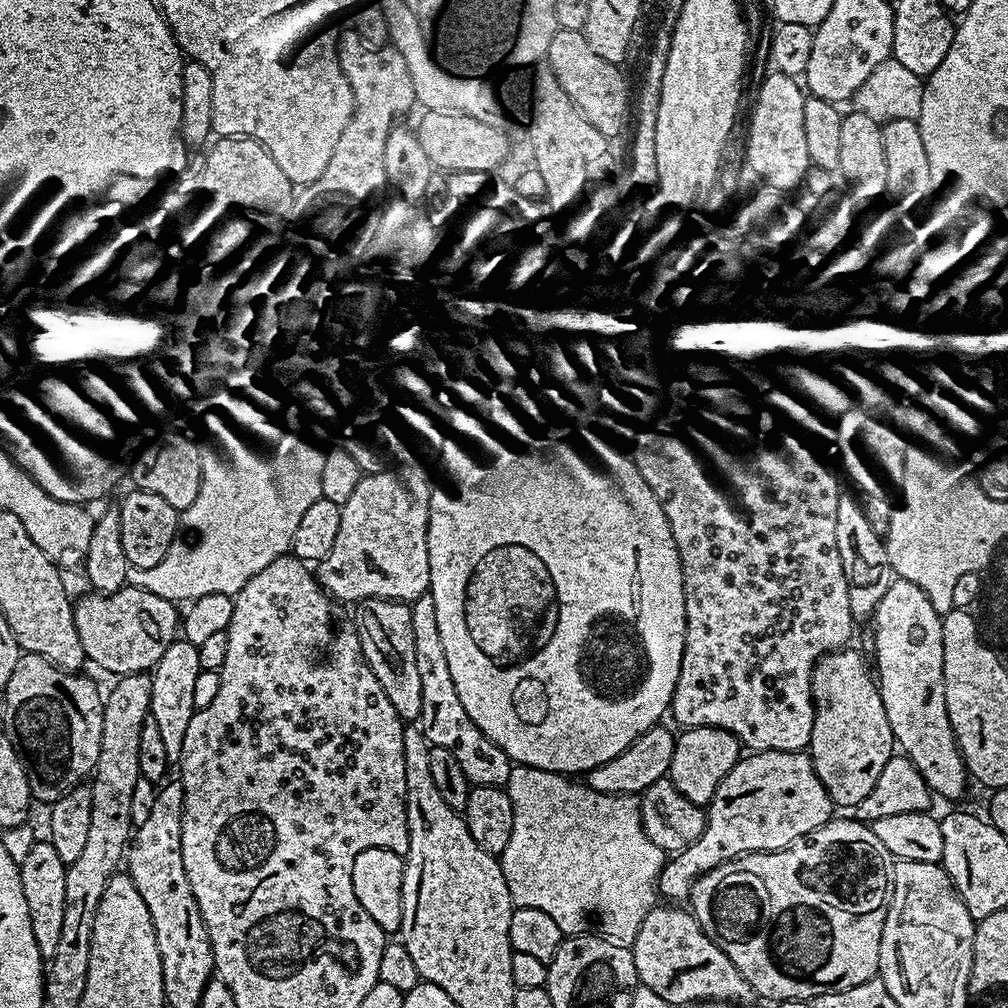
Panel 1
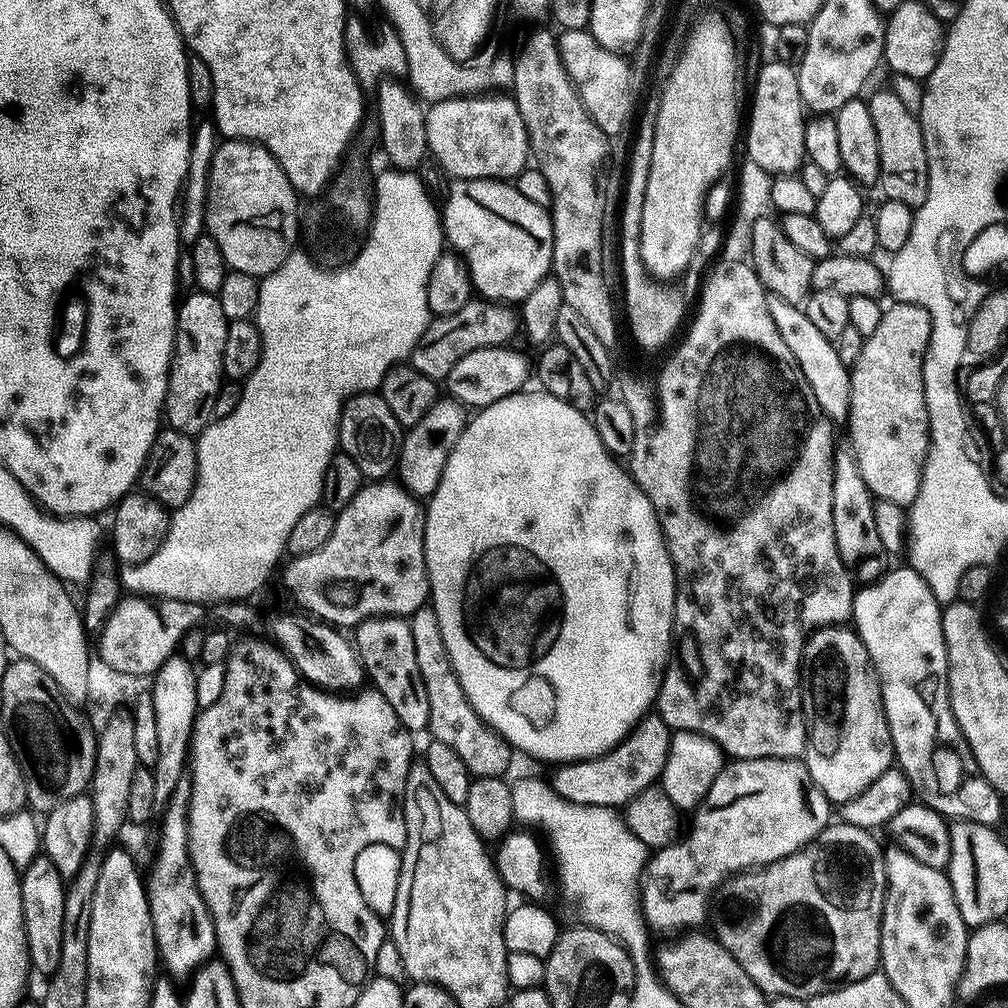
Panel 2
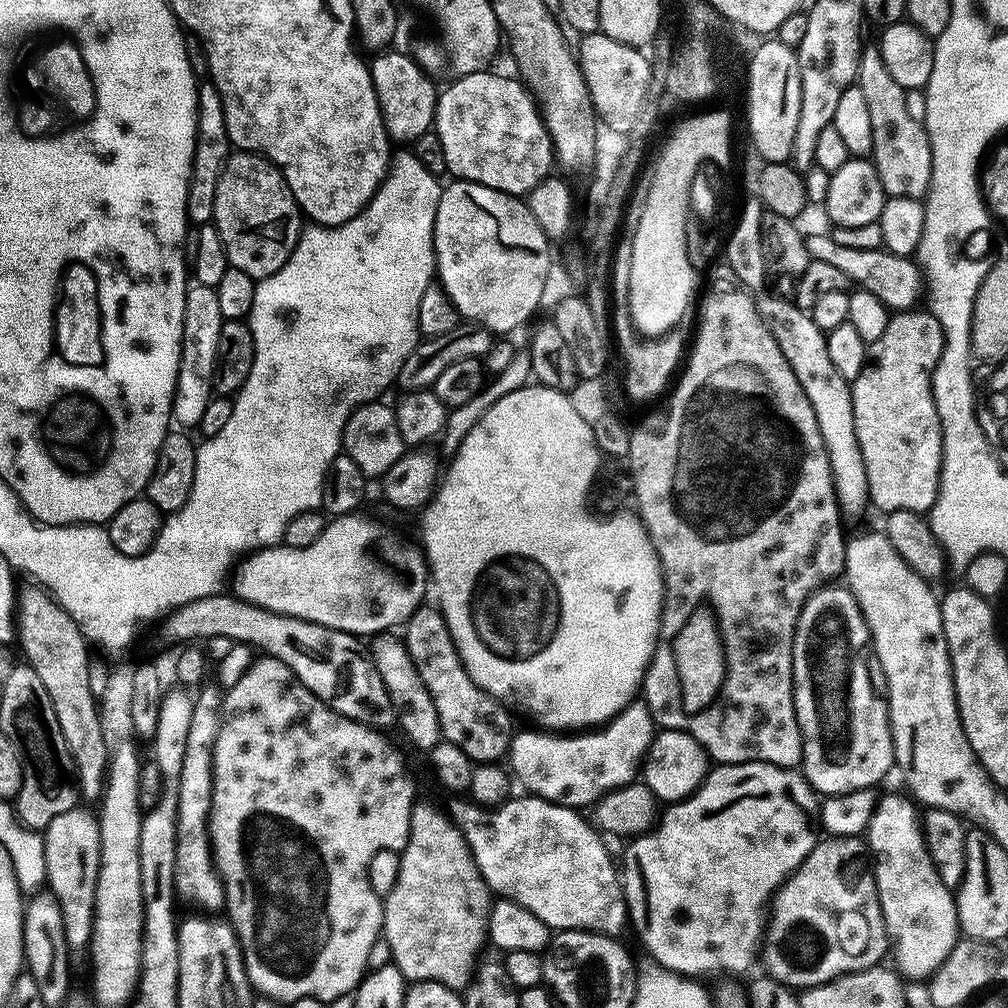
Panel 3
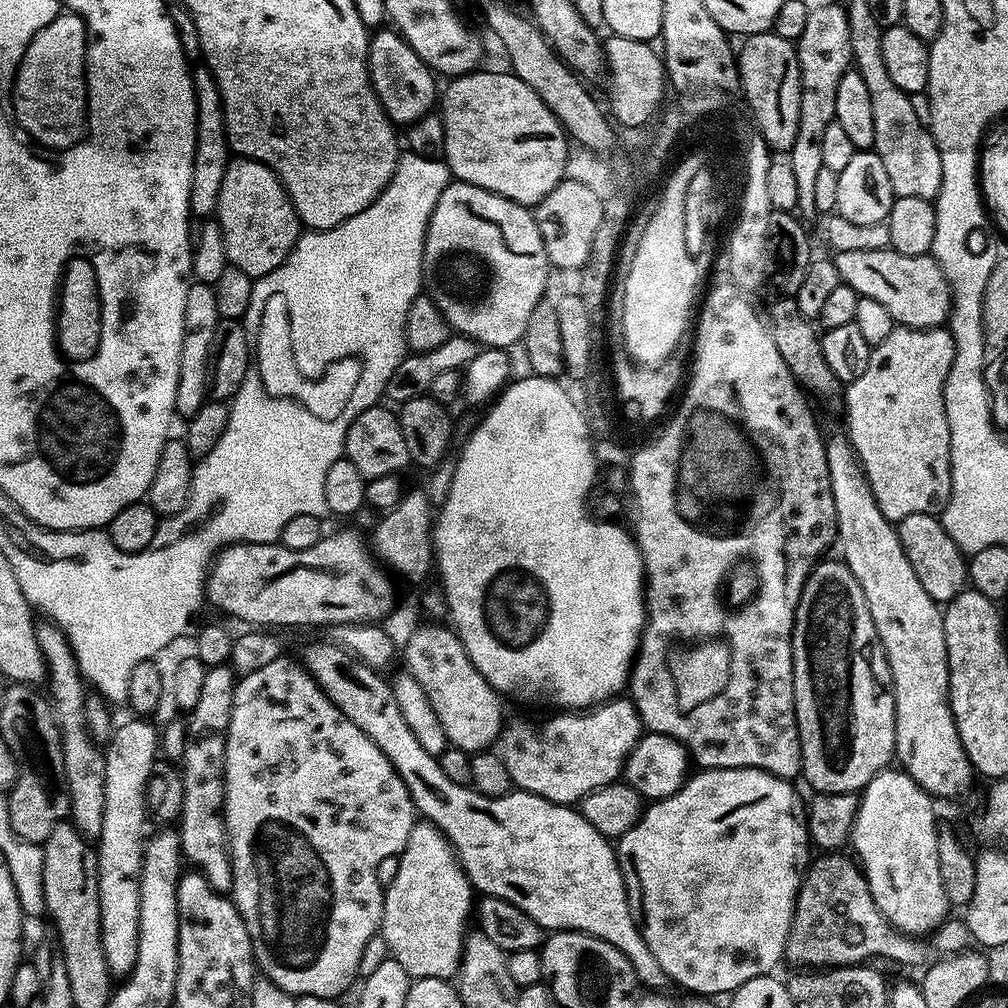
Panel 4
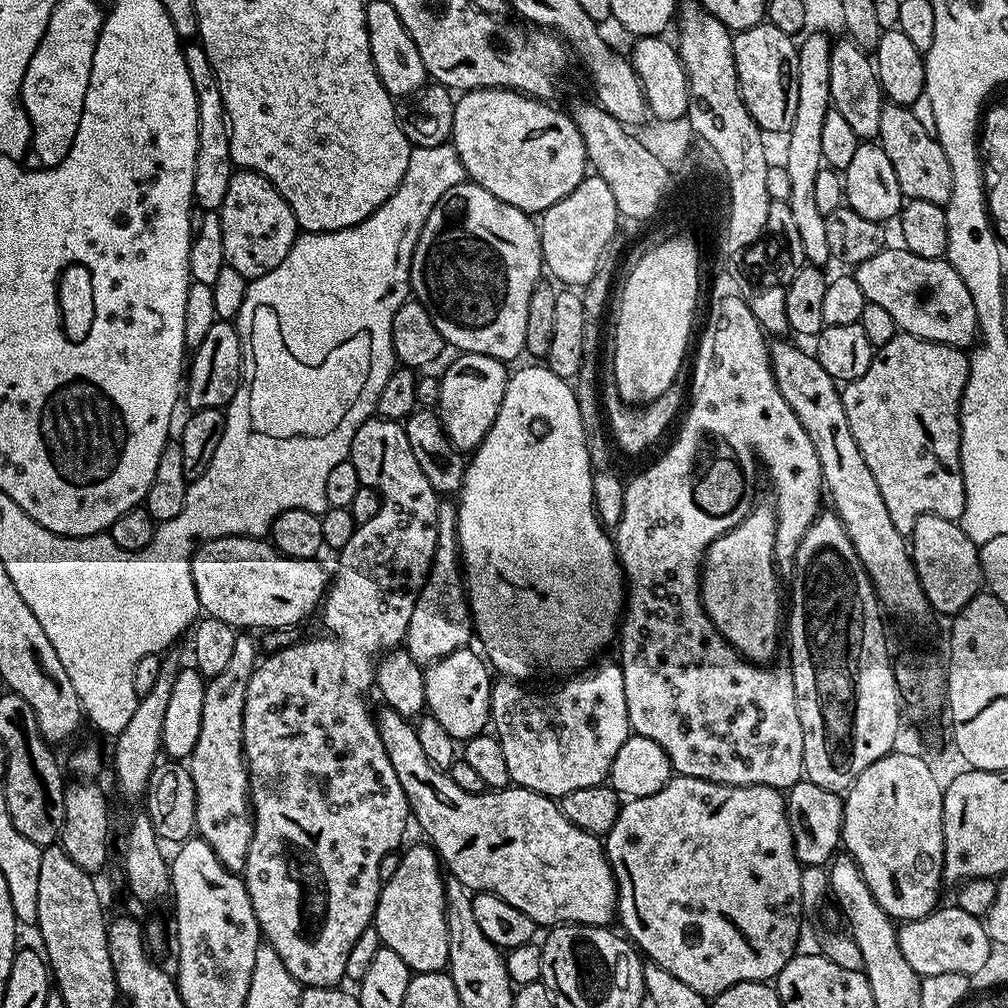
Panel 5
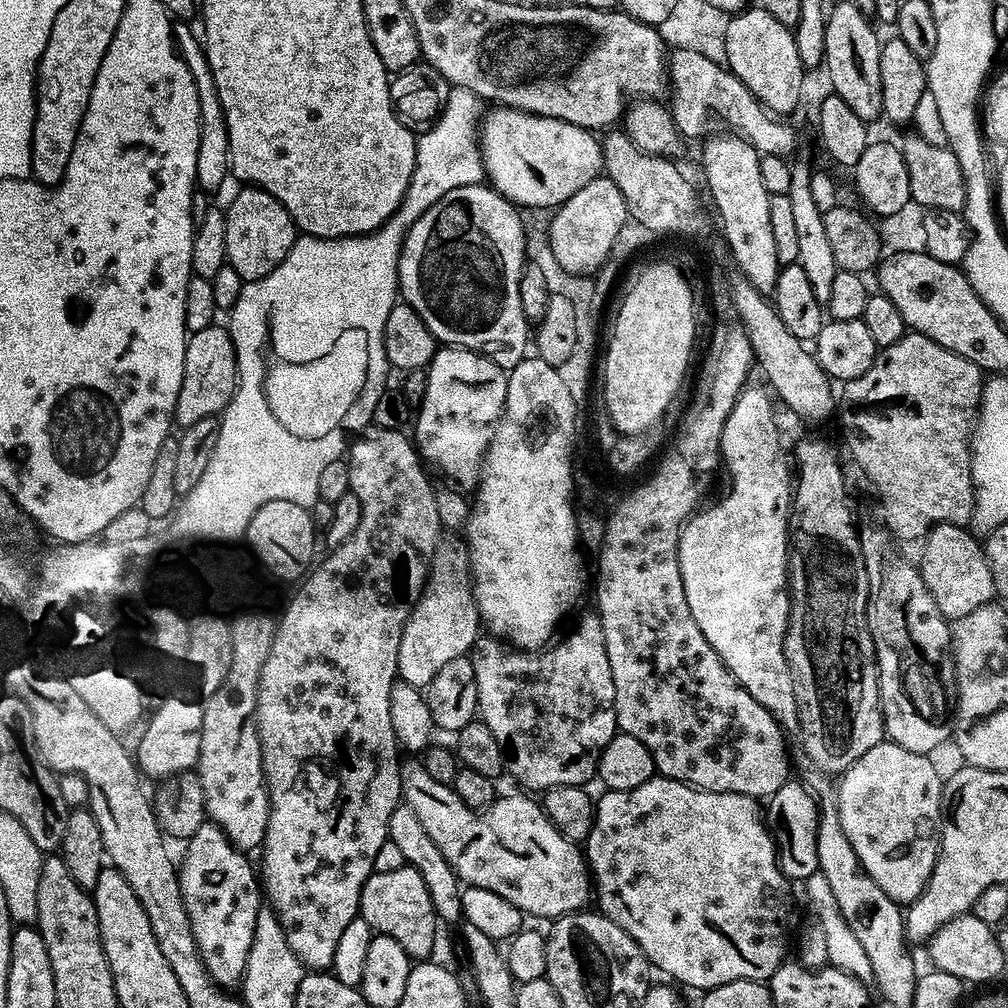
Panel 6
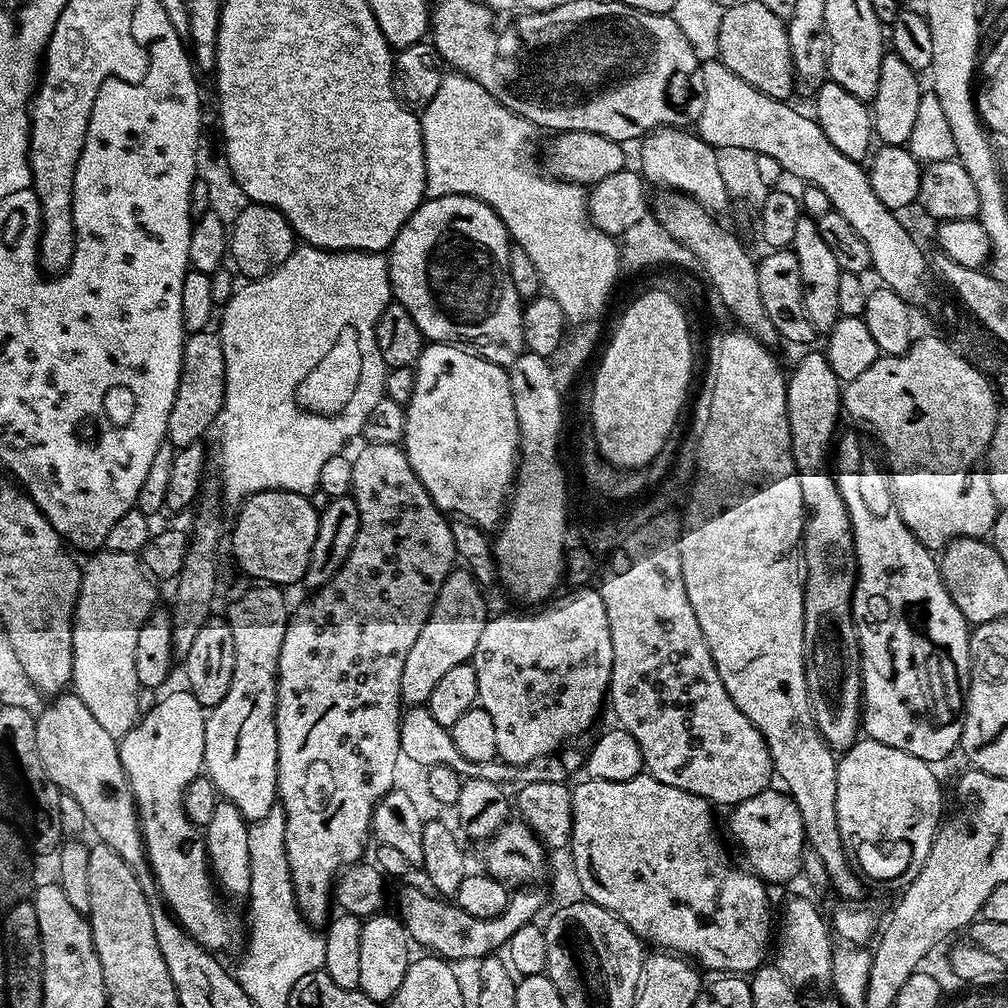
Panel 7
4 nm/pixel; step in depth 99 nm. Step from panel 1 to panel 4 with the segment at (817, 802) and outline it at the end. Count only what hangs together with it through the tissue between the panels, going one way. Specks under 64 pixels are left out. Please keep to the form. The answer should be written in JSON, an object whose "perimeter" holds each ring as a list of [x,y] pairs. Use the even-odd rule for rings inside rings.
{"perimeter":[[[706,768],[689,775],[678,791],[661,800],[651,801],[641,811],[640,821],[626,834],[619,837],[615,845],[616,857],[622,870],[624,885],[628,891],[628,905],[632,917],[639,928],[650,954],[658,958],[658,966],[666,970],[673,985],[681,984],[685,993],[695,994],[700,998],[717,998],[725,992],[731,994],[743,986],[750,978],[769,975],[779,960],[785,959],[784,947],[790,934],[790,926],[796,909],[796,896],[800,893],[802,877],[809,867],[810,837],[808,834],[808,813],[806,800],[796,793],[792,780],[783,780],[757,768]]]}

